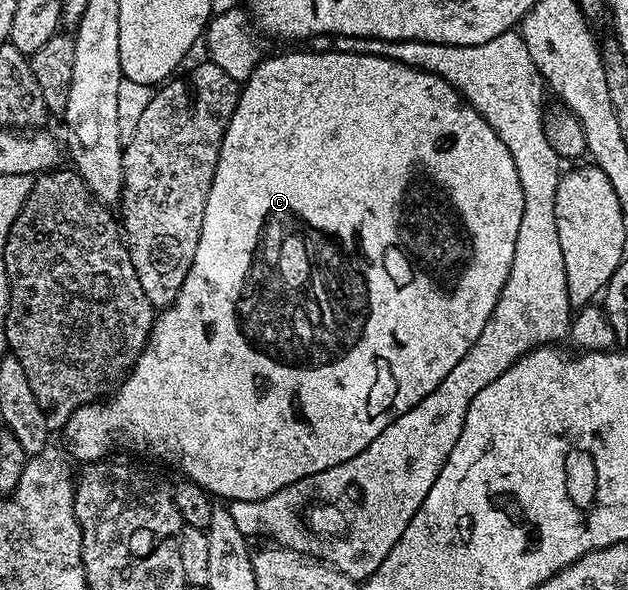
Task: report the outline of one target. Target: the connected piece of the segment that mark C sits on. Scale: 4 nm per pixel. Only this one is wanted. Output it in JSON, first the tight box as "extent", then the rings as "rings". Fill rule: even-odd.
{"extent":[64,48,523,502],"rings":[[[309,48],[298,50],[295,54],[278,54],[275,58],[263,57],[254,71],[245,82],[241,83],[238,103],[230,117],[228,128],[222,137],[222,147],[218,157],[218,167],[214,173],[214,183],[208,196],[208,204],[204,208],[204,224],[200,232],[200,240],[196,244],[196,256],[192,260],[192,268],[188,268],[188,276],[176,296],[176,300],[169,308],[163,309],[160,316],[154,319],[154,329],[150,339],[146,341],[146,349],[138,357],[138,362],[133,370],[126,375],[125,382],[114,391],[109,400],[99,401],[97,404],[81,406],[72,412],[68,424],[64,427],[66,434],[66,446],[70,449],[71,459],[79,458],[79,463],[97,462],[105,459],[110,450],[110,445],[115,442],[126,450],[135,450],[146,458],[155,458],[166,466],[175,466],[183,479],[200,484],[210,495],[218,500],[230,502],[245,502],[256,500],[261,502],[268,496],[272,496],[285,486],[291,486],[294,482],[300,482],[303,478],[310,478],[313,474],[324,472],[336,464],[344,464],[352,460],[392,420],[404,416],[416,404],[426,402],[429,394],[434,389],[437,391],[442,386],[444,376],[464,360],[468,348],[476,344],[480,332],[484,332],[484,324],[490,321],[492,312],[498,303],[500,292],[508,280],[508,272],[512,268],[512,256],[516,250],[516,236],[520,232],[520,216],[523,212],[523,192],[520,188],[519,176],[508,148],[500,136],[485,122],[485,120],[469,105],[463,101],[462,95],[449,85],[440,75],[429,74],[426,70],[416,70],[412,66],[406,66],[391,58],[380,56],[364,56],[349,54],[334,49],[328,52],[314,52]]]}

